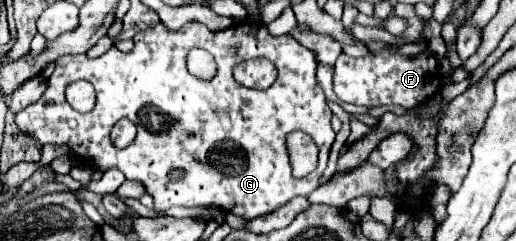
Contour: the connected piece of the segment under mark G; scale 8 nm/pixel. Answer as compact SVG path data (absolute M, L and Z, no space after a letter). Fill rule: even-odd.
M192 21L192 23L186 23L186 25L184 25L180 31L176 31L176 33L170 33L170 31L160 23L160 25L156 25L156 27L148 29L148 31L138 33L138 35L134 37L134 49L132 49L130 53L122 53L122 51L118 51L118 49L112 45L104 55L100 55L100 57L96 57L96 59L92 59L92 57L88 57L88 55L62 55L62 57L56 59L56 69L54 69L54 73L52 73L52 81L48 79L48 87L46 87L44 95L42 95L34 105L30 105L30 107L26 107L24 111L16 113L16 125L20 127L20 131L24 131L26 135L38 139L42 145L46 145L46 143L52 143L52 145L66 145L66 147L70 149L72 155L76 155L76 157L80 157L80 159L86 159L86 161L92 161L100 171L106 171L106 169L116 167L116 169L120 169L120 171L126 175L126 179L134 179L134 181L144 183L144 185L146 185L146 191L154 197L154 203L156 203L154 209L158 209L158 211L166 211L166 209L170 209L170 207L174 207L174 205L180 205L180 207L216 205L216 207L224 209L226 213L234 213L234 215L240 215L240 217L244 217L244 219L254 219L254 217L258 217L258 215L270 213L270 211L274 211L276 207L288 203L292 197L296 197L296 195L304 195L304 197L306 197L310 191L314 191L314 189L318 187L320 177L322 177L322 173L324 173L324 169L326 169L326 165L328 165L330 147L332 147L334 137L336 137L336 133L332 131L330 119L332 119L332 111L330 111L330 107L328 107L328 103L326 103L326 97L324 97L322 89L320 89L318 83L316 83L316 61L314 61L312 51L306 49L306 47L302 47L290 33L288 33L288 35L274 37L274 35L268 33L268 27L266 27L264 23L250 23L250 21L232 25L232 27L224 29L224 31L210 31L206 25L194 23L194 21ZM194 47L200 47L200 49L210 51L210 53L214 55L216 63L218 63L218 73L216 73L210 81L198 79L198 77L192 75L192 73L188 71L188 67L186 67L186 57L188 57L188 53L190 53ZM246 59L268 59L268 61L272 61L272 63L276 65L276 69L278 69L278 79L274 81L274 85L268 87L268 89L264 89L264 91L256 91L256 89L248 89L248 87L236 83L236 79L232 77L232 69L234 69L238 63L246 61ZM78 79L90 81L90 83L94 85L94 89L96 89L96 107L94 107L90 113L78 113L78 111L72 109L72 107L66 103L66 99L64 99L64 89L66 89L66 85L70 85L72 81L78 81ZM122 117L130 119L130 121L138 127L138 135L136 135L134 143L128 145L126 149L114 147L112 141L110 141L110 131L112 131L114 123L118 123ZM292 131L304 131L304 133L308 133L308 135L316 141L318 149L320 149L318 167L316 167L310 175L300 177L300 179L292 175L292 163L290 163L290 155L288 155L288 149L286 149L286 135L292 133ZM174 167L180 167L180 169L186 171L184 179L180 179L180 181L170 181L170 179L168 179L168 171L174 169Z

